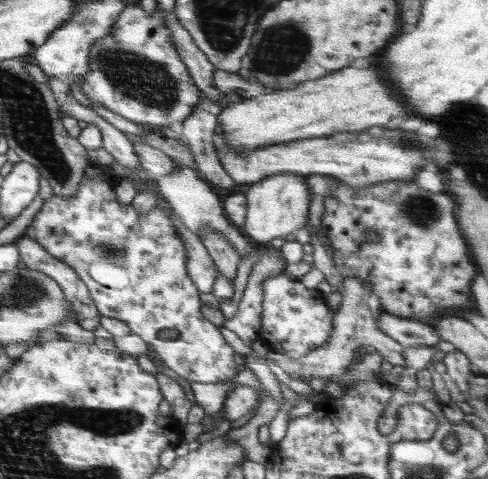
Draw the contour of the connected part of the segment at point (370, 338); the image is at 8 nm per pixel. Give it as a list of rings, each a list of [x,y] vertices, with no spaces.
[[[344,277],[340,293],[342,302],[334,310],[336,329],[333,330],[332,337],[324,345],[298,359],[289,358],[287,355],[271,350],[268,356],[272,361],[287,372],[289,376],[299,381],[306,378],[310,383],[317,385],[329,380],[332,376],[339,376],[345,373],[354,360],[354,353],[362,344],[373,346],[377,354],[384,358],[385,366],[399,365],[405,367],[405,347],[379,330],[376,320],[373,319],[373,312],[371,312],[371,306],[369,306],[374,294],[373,285],[364,283],[357,277]]]

